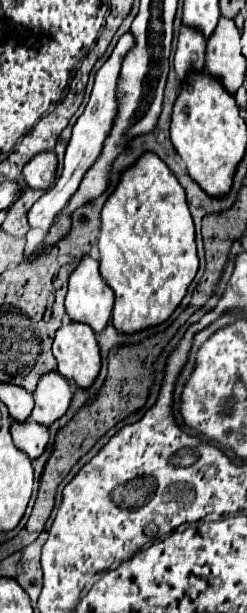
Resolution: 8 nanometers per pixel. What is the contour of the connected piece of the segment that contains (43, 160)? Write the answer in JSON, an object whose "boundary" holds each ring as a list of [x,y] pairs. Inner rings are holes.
{"boundary":[[[42,152],[34,156],[22,172],[26,186],[32,190],[48,190],[56,178],[56,164],[54,152]]]}

